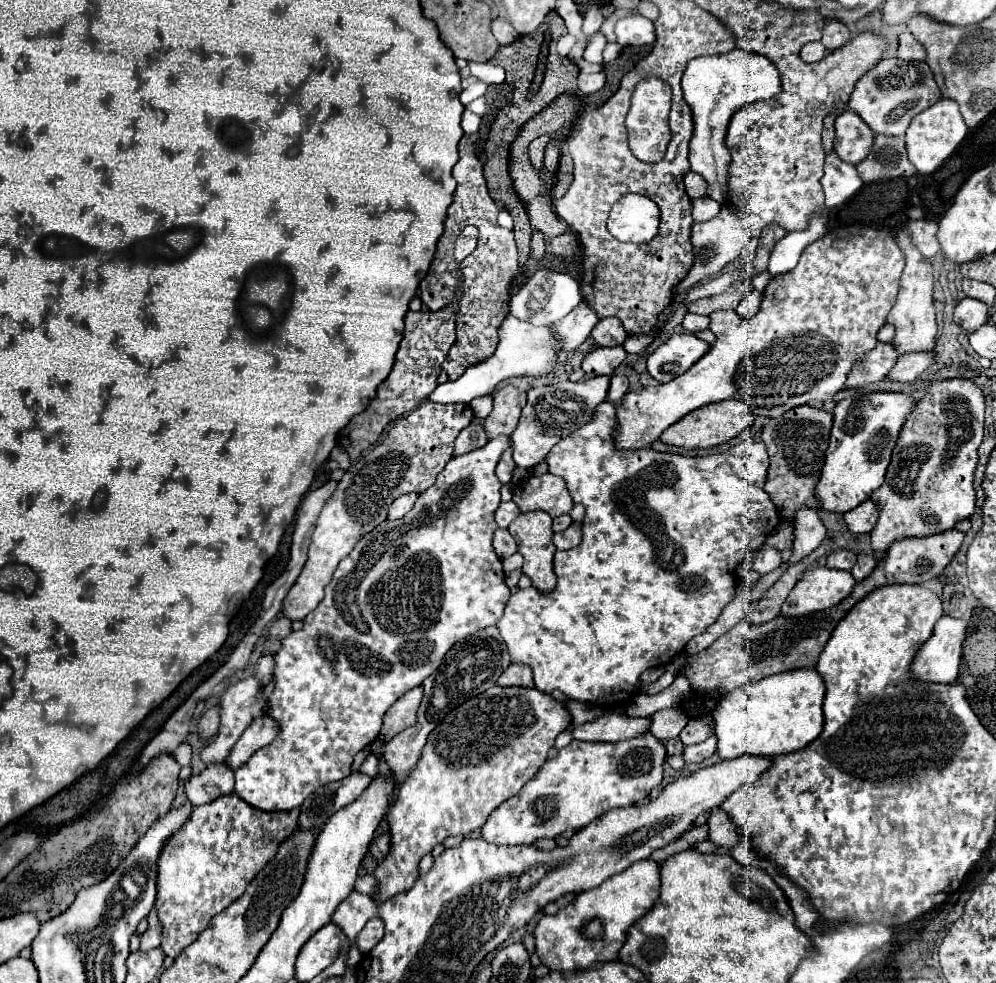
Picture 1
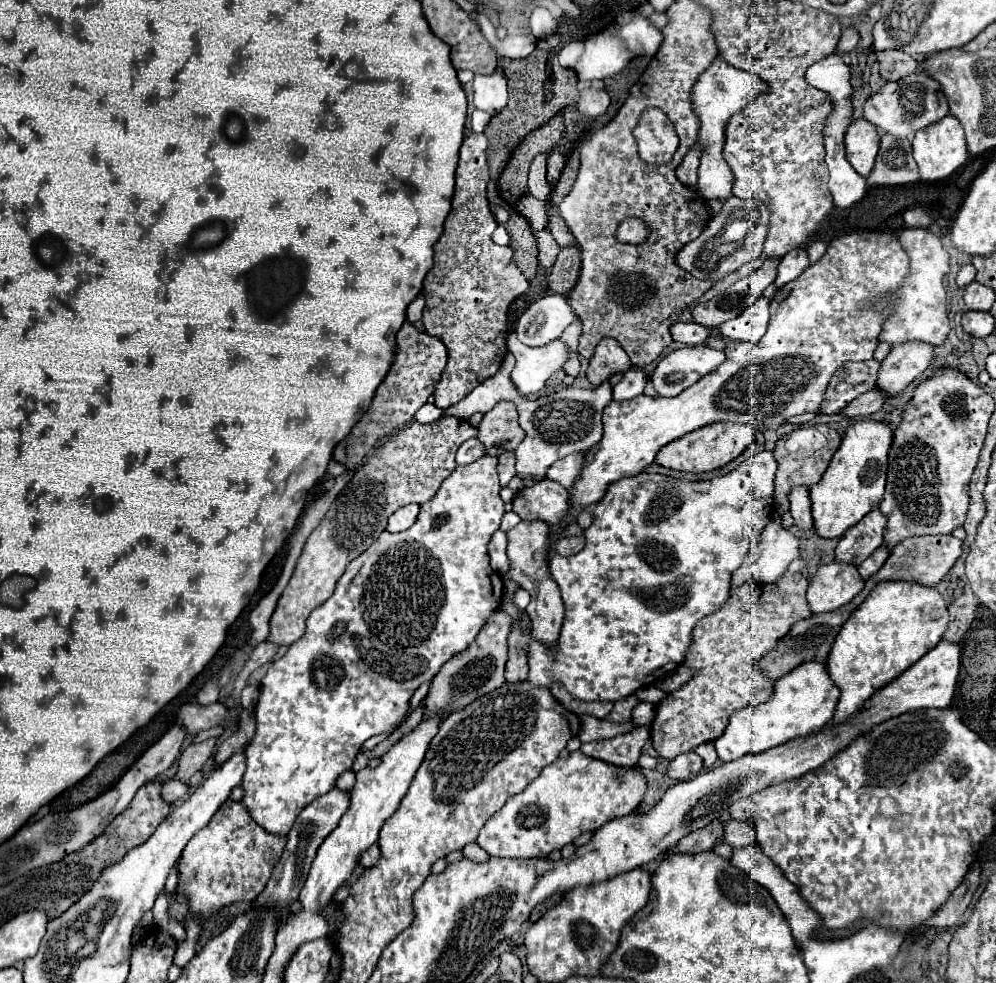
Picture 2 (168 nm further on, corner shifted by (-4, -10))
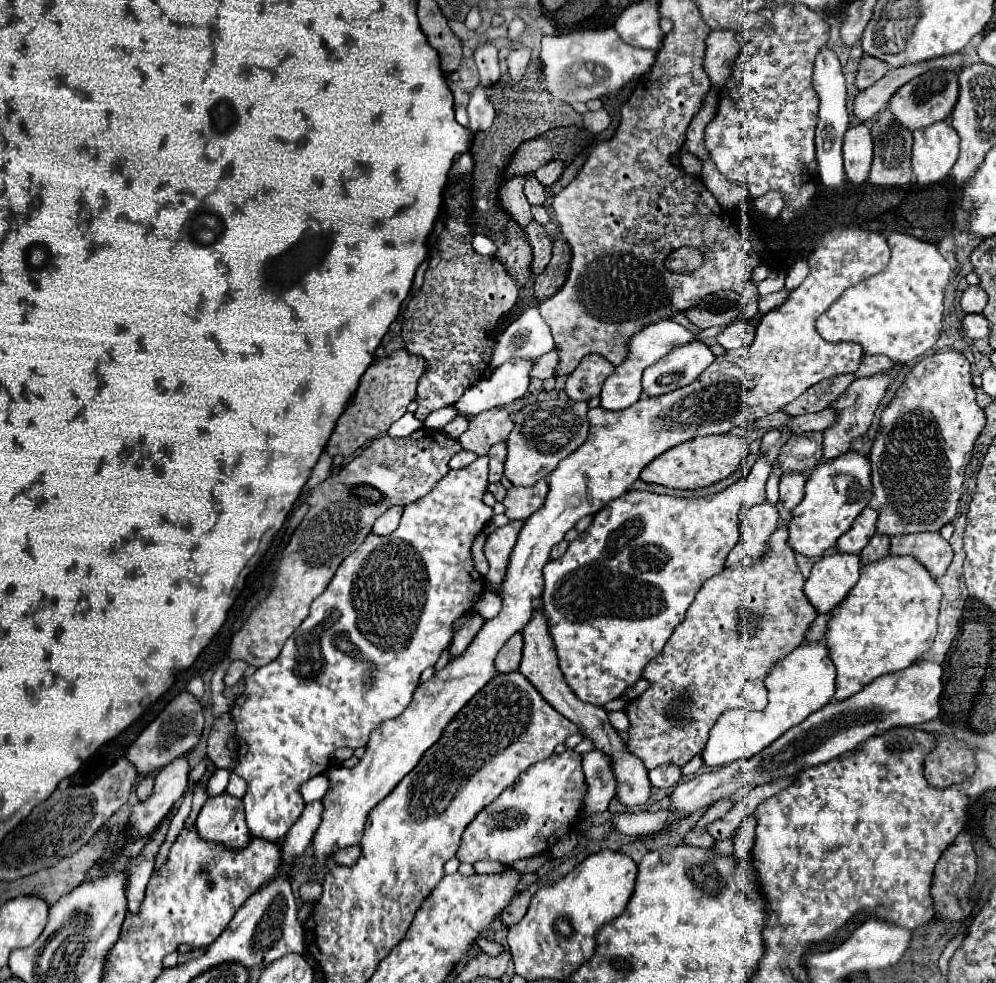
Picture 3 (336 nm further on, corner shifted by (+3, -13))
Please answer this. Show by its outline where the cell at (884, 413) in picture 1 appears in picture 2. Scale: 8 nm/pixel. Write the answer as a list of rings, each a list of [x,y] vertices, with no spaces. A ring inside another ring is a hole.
[[[855,421],[833,455],[821,481],[809,489],[811,493],[811,513],[813,529],[823,539],[839,539],[843,533],[857,525],[869,511],[873,511],[883,499],[885,491],[885,471],[887,471],[887,451],[891,447],[893,427],[889,423],[877,421]]]

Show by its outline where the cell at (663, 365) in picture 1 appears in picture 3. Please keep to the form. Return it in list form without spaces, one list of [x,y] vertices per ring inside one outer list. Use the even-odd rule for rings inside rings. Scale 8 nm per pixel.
[[[690,342],[672,350],[654,366],[644,370],[642,386],[648,396],[662,396],[682,386],[692,384],[712,362],[712,350],[702,342]]]

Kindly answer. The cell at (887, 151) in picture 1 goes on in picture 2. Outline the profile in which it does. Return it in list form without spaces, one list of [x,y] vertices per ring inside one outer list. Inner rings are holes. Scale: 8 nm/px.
[[[881,135],[881,149],[871,175],[867,177],[869,187],[893,187],[911,185],[919,181],[917,163],[911,155],[911,141],[893,135]]]

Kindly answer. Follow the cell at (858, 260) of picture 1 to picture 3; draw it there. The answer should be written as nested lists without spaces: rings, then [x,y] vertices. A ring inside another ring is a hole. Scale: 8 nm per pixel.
[[[836,228],[836,230],[831,230],[818,242],[816,250],[810,254],[810,258],[808,258],[810,274],[806,276],[806,280],[796,290],[792,290],[788,294],[786,302],[780,308],[774,308],[774,310],[770,310],[768,314],[764,314],[760,318],[758,328],[756,328],[756,338],[748,348],[732,350],[732,352],[726,352],[726,354],[718,356],[702,372],[702,376],[696,382],[692,382],[686,388],[674,390],[674,392],[670,392],[666,396],[638,400],[636,404],[632,404],[632,408],[626,408],[626,410],[620,410],[620,412],[610,412],[610,410],[604,410],[602,406],[588,410],[588,420],[590,420],[588,440],[584,442],[584,446],[580,446],[580,450],[576,450],[576,454],[570,454],[568,458],[564,458],[564,462],[560,462],[560,466],[556,466],[556,470],[550,474],[550,478],[548,478],[548,484],[550,484],[548,498],[546,498],[544,506],[540,510],[536,510],[536,514],[532,514],[532,518],[528,518],[524,522],[522,534],[520,534],[520,538],[518,538],[518,542],[516,542],[516,546],[512,550],[506,580],[502,582],[502,586],[498,590],[498,594],[504,598],[502,612],[496,618],[486,620],[486,624],[480,630],[480,636],[476,636],[472,640],[472,644],[468,646],[468,650],[462,656],[448,662],[446,668],[442,668],[428,682],[424,682],[424,684],[420,684],[416,688],[412,704],[408,706],[408,710],[404,710],[404,714],[400,718],[394,718],[392,722],[384,722],[384,726],[378,726],[376,732],[372,732],[372,738],[370,738],[370,742],[366,746],[366,754],[362,756],[358,766],[354,766],[350,770],[348,768],[330,768],[330,770],[324,772],[330,778],[330,790],[322,798],[324,818],[322,818],[320,830],[316,832],[316,838],[312,842],[312,848],[314,848],[312,872],[314,874],[320,872],[326,866],[326,860],[330,860],[340,848],[360,844],[368,814],[418,764],[422,754],[440,738],[444,726],[460,712],[460,708],[486,682],[490,682],[490,678],[496,674],[494,658],[496,658],[498,650],[504,646],[504,642],[512,634],[516,634],[516,632],[520,632],[524,628],[524,624],[530,620],[532,610],[534,610],[532,600],[538,600],[542,596],[542,590],[544,590],[542,568],[550,560],[552,546],[562,542],[564,534],[570,528],[574,528],[580,518],[596,514],[612,498],[624,494],[630,488],[630,484],[640,476],[642,468],[646,464],[650,464],[656,456],[666,452],[668,448],[672,448],[672,446],[676,446],[680,442],[692,440],[696,436],[726,434],[732,428],[750,426],[756,420],[782,410],[784,406],[794,402],[800,394],[804,394],[816,382],[820,382],[824,378],[832,378],[832,376],[838,376],[838,374],[858,370],[860,360],[864,356],[860,344],[858,342],[836,342],[834,344],[834,342],[824,340],[816,330],[816,318],[822,316],[840,298],[840,294],[844,290],[848,290],[850,286],[854,286],[854,284],[858,284],[862,280],[868,280],[868,278],[880,274],[882,270],[886,270],[888,262],[890,262],[890,248],[888,248],[888,242],[886,242],[886,238],[882,234],[862,230],[862,228]]]

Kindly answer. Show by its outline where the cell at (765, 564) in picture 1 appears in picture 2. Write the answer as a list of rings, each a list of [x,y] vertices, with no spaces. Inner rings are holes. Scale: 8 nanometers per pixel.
[[[773,511],[769,519],[765,535],[767,543],[763,543],[763,533],[761,533],[759,543],[749,549],[743,565],[747,565],[747,569],[759,583],[773,583],[783,575],[789,563],[795,557],[799,557],[799,547],[797,547],[799,541],[789,529],[781,525],[781,517],[777,511]]]

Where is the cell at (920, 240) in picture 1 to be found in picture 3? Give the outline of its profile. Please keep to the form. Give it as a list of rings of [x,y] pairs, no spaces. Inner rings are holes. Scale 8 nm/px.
[[[894,232],[888,236],[888,246],[890,246],[890,264],[884,272],[848,288],[832,306],[830,312],[824,312],[816,328],[824,340],[832,342],[844,342],[844,340],[854,340],[860,342],[864,348],[864,354],[884,354],[894,362],[910,362],[928,350],[934,348],[940,330],[942,330],[942,312],[944,312],[944,290],[948,286],[950,278],[950,264],[944,260],[944,256],[938,252],[934,244],[922,242],[914,236]]]

